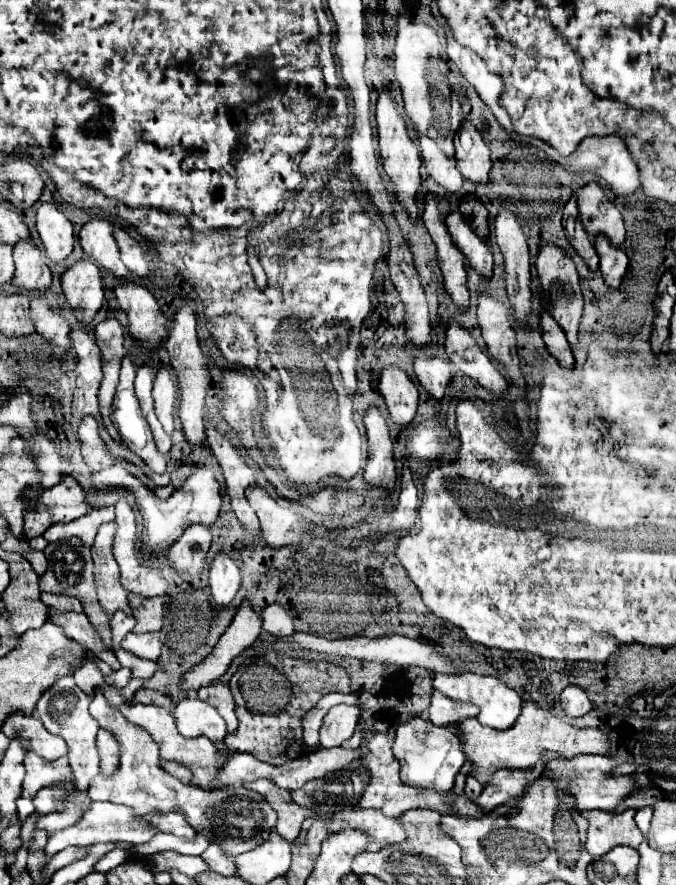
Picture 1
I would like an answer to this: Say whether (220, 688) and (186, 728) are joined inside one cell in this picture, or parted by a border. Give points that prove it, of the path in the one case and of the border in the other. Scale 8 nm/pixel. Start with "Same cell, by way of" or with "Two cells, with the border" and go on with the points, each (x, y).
Two cells, with the border (197, 694), (201, 700), (207, 701), (210, 705), (216, 707), (218, 713), (226, 722), (227, 734)

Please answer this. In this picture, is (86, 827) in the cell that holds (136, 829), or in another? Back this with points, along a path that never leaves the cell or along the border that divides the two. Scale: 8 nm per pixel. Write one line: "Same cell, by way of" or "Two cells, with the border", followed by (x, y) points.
Same cell, by way of (110, 815)

